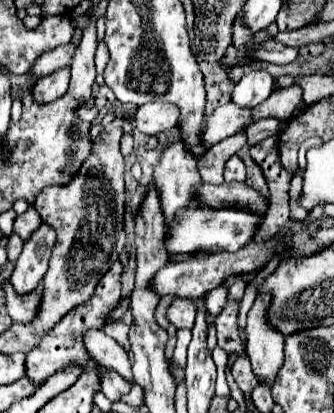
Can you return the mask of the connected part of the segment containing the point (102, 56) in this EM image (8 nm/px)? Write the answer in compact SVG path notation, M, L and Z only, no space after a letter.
M100 42L100 44L98 44L98 50L96 50L96 70L98 70L98 74L104 74L104 68L106 68L108 60L110 60L108 50L106 50L104 42Z

